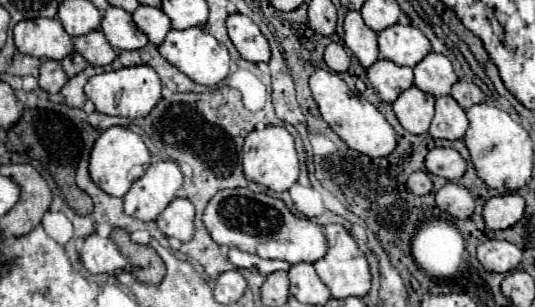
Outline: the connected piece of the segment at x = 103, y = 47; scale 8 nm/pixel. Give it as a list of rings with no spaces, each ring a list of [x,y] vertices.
[[[93,30],[83,36],[73,38],[73,48],[91,64],[91,66],[105,66],[111,64],[117,56],[117,52],[111,48],[111,44],[105,40],[105,34],[101,30]]]

